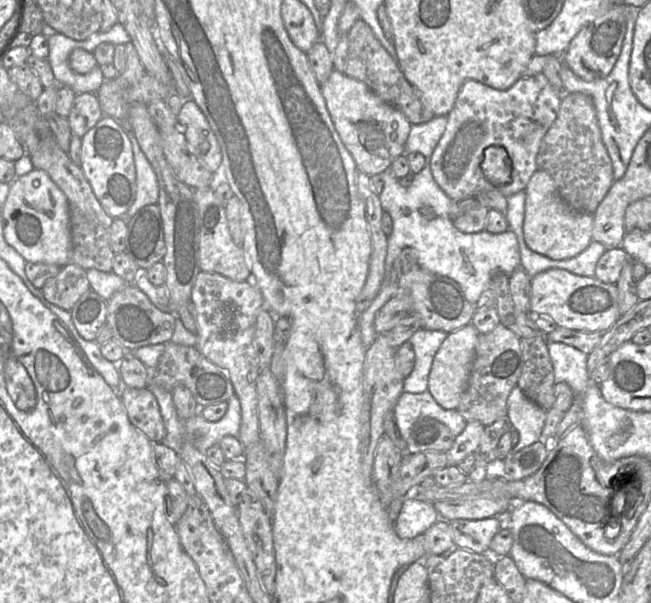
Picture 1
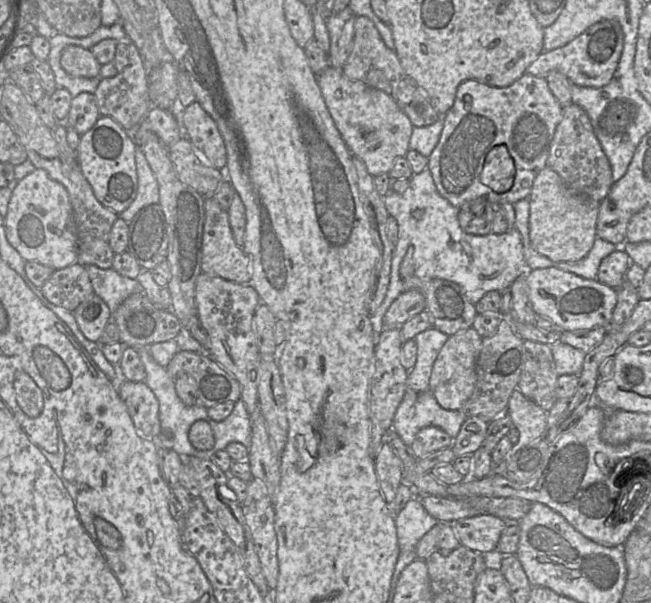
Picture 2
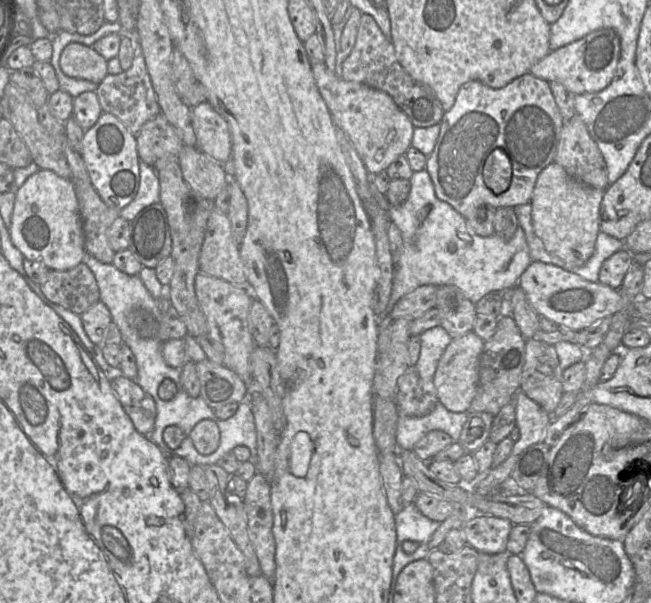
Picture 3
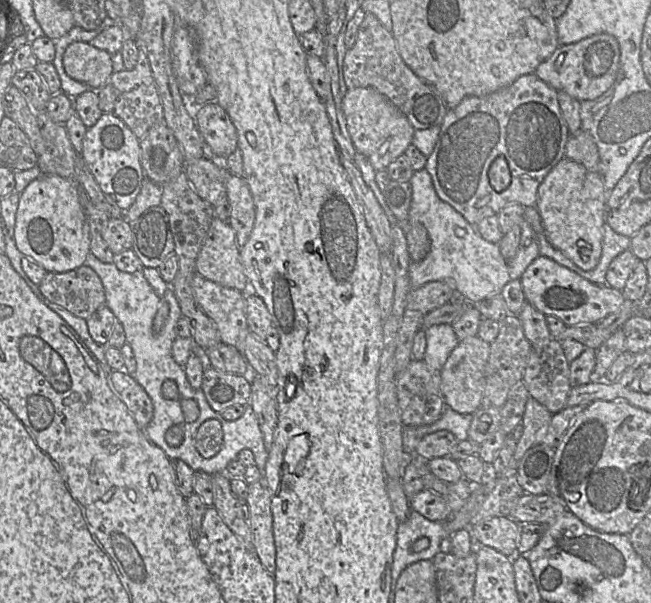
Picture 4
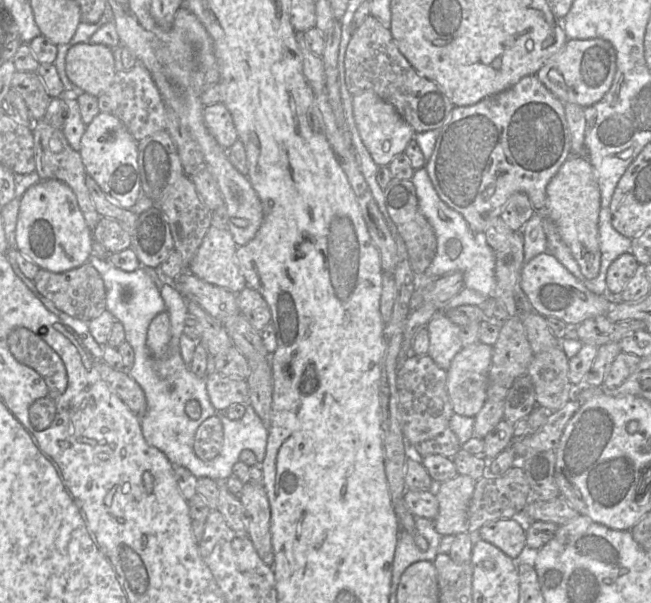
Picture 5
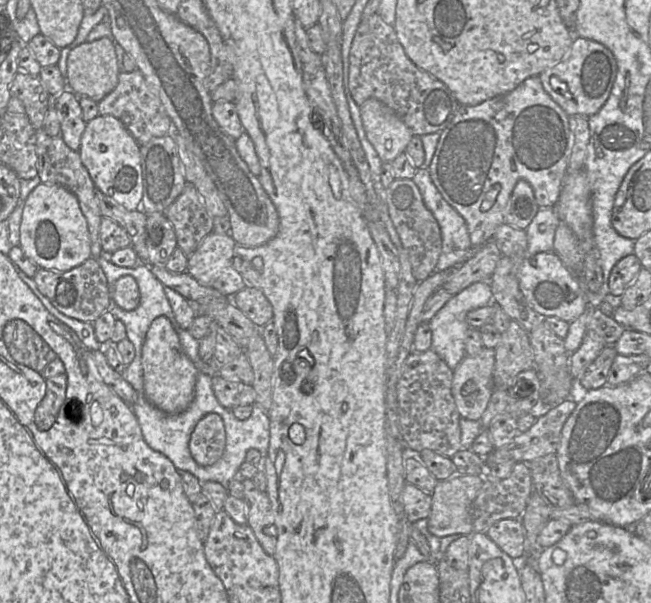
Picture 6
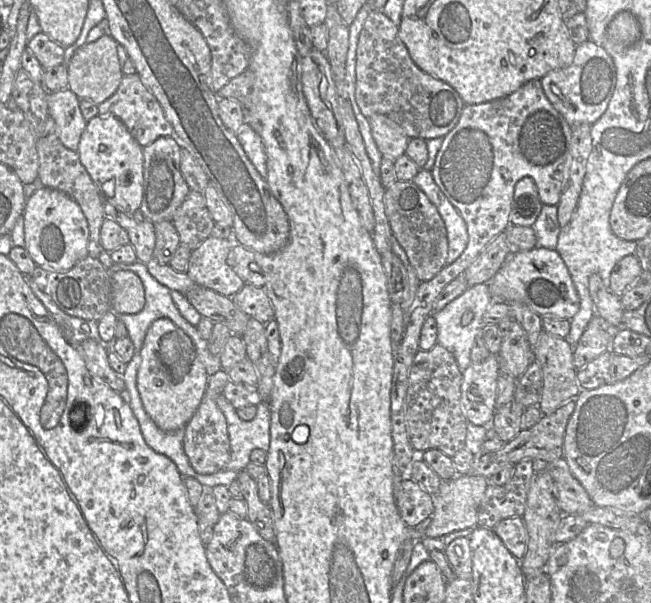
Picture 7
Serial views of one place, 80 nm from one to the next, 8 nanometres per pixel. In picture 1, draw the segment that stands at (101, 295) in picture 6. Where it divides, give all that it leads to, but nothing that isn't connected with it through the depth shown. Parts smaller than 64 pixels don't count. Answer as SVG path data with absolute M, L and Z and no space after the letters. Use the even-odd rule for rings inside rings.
M68 263L41 288L44 298L53 305L70 311L80 297L90 290L86 270Z

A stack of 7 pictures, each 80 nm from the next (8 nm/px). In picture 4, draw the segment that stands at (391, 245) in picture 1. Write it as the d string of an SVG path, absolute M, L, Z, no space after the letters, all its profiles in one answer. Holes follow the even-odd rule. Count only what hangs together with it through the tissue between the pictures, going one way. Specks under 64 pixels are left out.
M425 168L414 171L409 181L412 185L409 218L424 225L431 243L430 251L422 261L410 260L409 277L412 289L431 281L450 282L455 294L477 304L488 297L500 294L508 282L520 279L526 268L540 255L536 235L526 221L521 224L517 253L507 262L501 255L498 244L483 239L475 226L437 196L432 178Z

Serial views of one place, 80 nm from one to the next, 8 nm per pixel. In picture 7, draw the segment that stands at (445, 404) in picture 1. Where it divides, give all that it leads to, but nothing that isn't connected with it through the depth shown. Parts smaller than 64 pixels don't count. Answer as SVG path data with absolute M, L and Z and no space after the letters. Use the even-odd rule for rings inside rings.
M491 354L481 363L472 363L463 371L461 405L468 422L489 426L496 412L498 356Z

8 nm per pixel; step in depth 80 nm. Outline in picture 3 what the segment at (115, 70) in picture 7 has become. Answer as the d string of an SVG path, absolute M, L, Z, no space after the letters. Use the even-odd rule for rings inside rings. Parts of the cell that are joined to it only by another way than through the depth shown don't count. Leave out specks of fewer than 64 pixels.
M79 43L67 45L60 56L60 67L65 75L96 84L108 74L107 62L92 47Z

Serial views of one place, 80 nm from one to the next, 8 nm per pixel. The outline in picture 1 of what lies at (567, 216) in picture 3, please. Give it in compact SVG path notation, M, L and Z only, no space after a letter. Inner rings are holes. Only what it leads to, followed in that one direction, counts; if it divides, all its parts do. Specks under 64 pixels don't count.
M538 169L526 189L524 240L527 246L553 260L569 259L585 250L592 241L593 214L576 211L561 198L551 175Z

